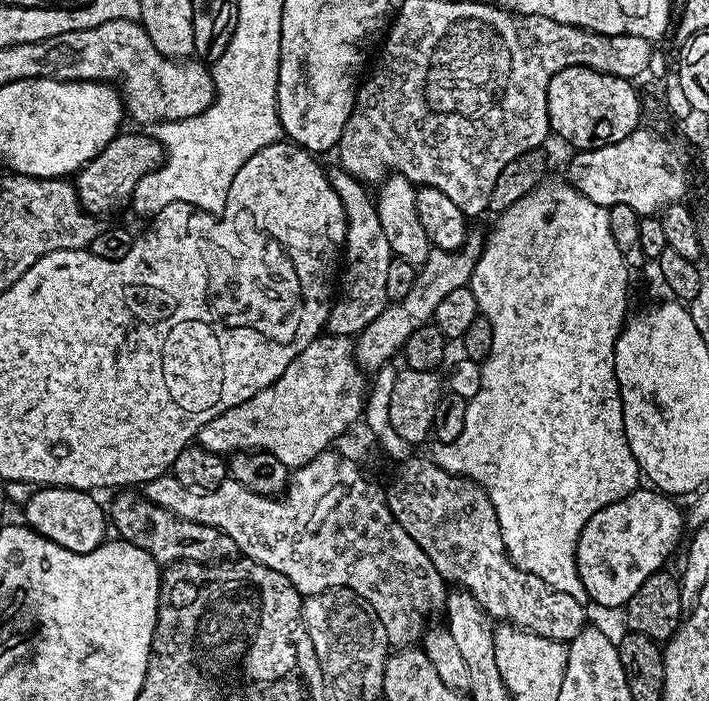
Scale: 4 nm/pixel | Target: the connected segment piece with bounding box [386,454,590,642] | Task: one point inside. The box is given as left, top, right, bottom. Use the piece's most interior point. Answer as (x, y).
(451, 517)

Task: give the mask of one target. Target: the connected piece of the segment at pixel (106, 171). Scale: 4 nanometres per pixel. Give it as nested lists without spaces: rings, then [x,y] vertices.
[[[121,131],[89,164],[75,173],[74,183],[80,204],[93,214],[112,212],[123,204],[125,207],[131,201],[138,182],[151,176],[165,159],[164,147],[151,135],[139,136],[136,132]]]

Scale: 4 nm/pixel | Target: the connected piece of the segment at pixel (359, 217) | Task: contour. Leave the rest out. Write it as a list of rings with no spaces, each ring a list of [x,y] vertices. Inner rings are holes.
[[[339,166],[327,169],[328,180],[334,186],[346,214],[346,238],[342,253],[342,275],[338,280],[338,295],[328,311],[327,331],[334,336],[357,337],[390,301],[386,298],[386,273],[393,254],[390,242],[386,242],[386,233],[382,231],[382,222],[378,222],[378,210],[373,193],[361,181]]]

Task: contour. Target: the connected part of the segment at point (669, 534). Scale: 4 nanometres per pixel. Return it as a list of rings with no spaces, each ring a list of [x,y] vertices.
[[[641,486],[625,500],[598,510],[582,526],[576,547],[576,565],[585,597],[604,608],[623,609],[655,572],[661,571],[668,555],[684,532],[684,516],[673,497]]]

